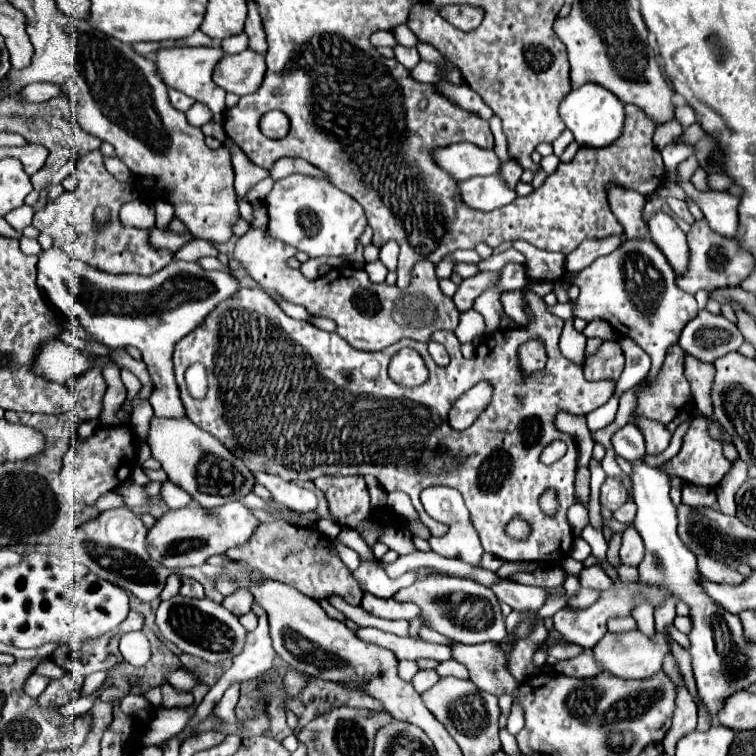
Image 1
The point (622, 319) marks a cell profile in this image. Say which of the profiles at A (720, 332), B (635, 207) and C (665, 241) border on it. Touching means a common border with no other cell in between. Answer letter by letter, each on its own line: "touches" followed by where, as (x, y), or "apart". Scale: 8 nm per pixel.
A: touches (685, 325)
B: touches (637, 239)
C: touches (664, 255)

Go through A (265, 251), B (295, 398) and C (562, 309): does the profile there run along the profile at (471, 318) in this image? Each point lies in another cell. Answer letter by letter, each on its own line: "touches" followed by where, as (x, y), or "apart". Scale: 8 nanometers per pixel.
A: touches (458, 322)
B: touches (457, 337)
C: apart

